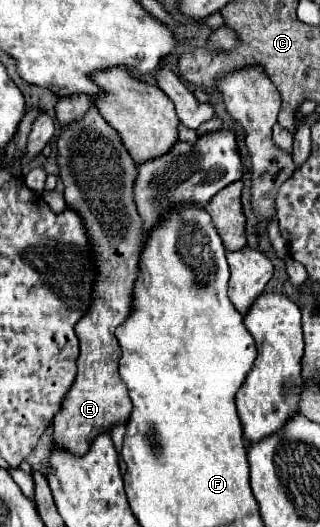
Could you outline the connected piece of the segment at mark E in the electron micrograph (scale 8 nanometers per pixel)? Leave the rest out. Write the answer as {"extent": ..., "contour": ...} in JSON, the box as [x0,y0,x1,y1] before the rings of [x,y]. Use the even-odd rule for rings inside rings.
{"extent":[51,107,143,457],"contour":[[[91,107],[79,123],[63,129],[57,145],[65,201],[85,221],[99,271],[91,311],[75,325],[75,333],[81,341],[81,355],[77,359],[79,373],[75,385],[61,405],[61,411],[51,423],[53,445],[81,457],[89,451],[97,435],[109,433],[117,425],[125,425],[131,413],[127,387],[117,373],[121,349],[115,337],[115,329],[131,315],[133,309],[133,287],[139,277],[143,229],[141,217],[133,203],[131,187],[135,181],[137,165],[123,147],[119,133],[99,115],[95,107]]]}

